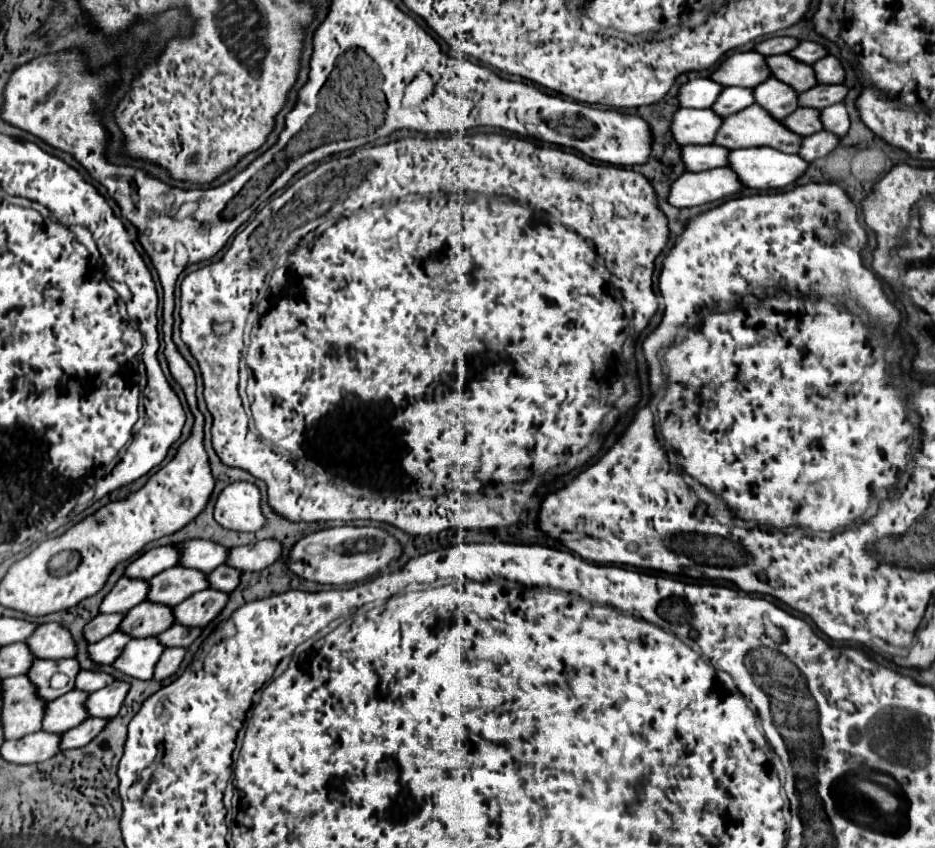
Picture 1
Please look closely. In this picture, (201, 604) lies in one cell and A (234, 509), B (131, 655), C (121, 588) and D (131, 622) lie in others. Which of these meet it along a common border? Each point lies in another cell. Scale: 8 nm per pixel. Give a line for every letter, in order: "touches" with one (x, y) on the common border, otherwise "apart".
A: apart
B: apart
C: apart
D: touches (173, 615)

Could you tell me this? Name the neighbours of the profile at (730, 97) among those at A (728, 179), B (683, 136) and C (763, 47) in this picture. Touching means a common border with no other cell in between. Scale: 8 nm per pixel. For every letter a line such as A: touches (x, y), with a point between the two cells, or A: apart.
A: apart
B: touches (715, 113)
C: apart

